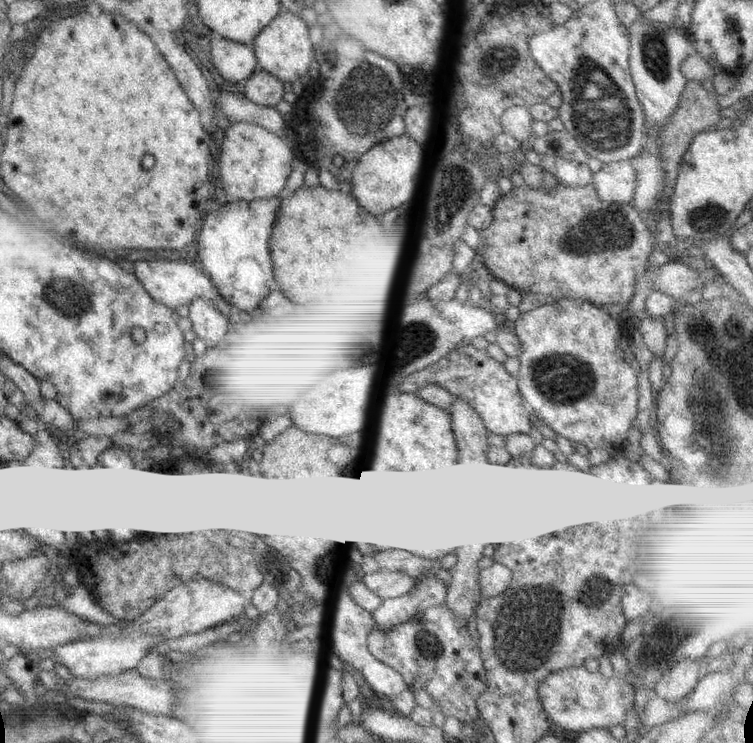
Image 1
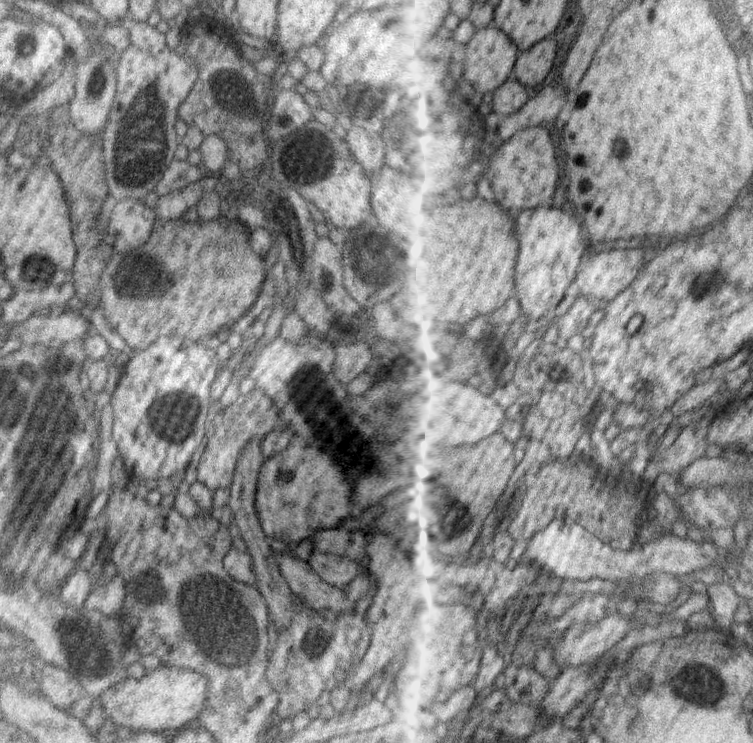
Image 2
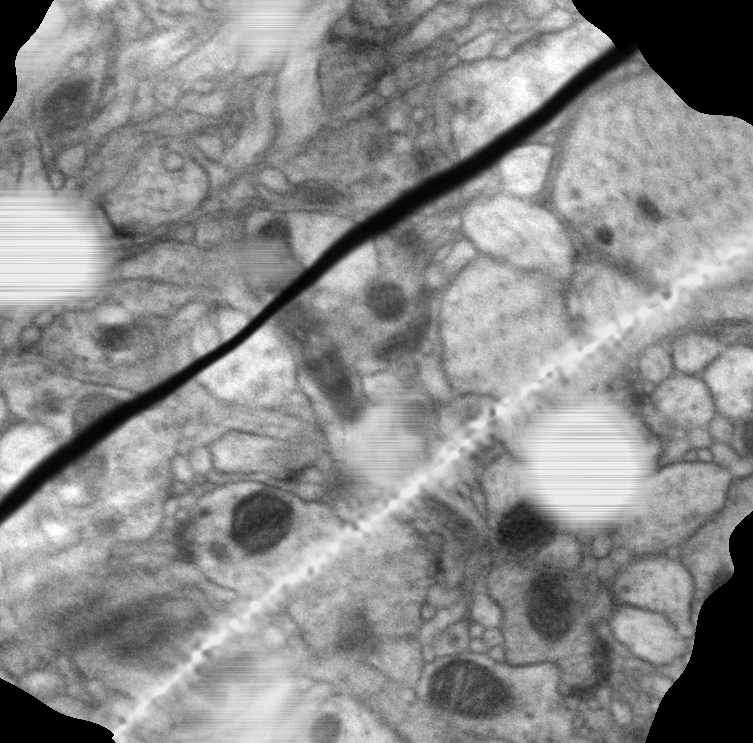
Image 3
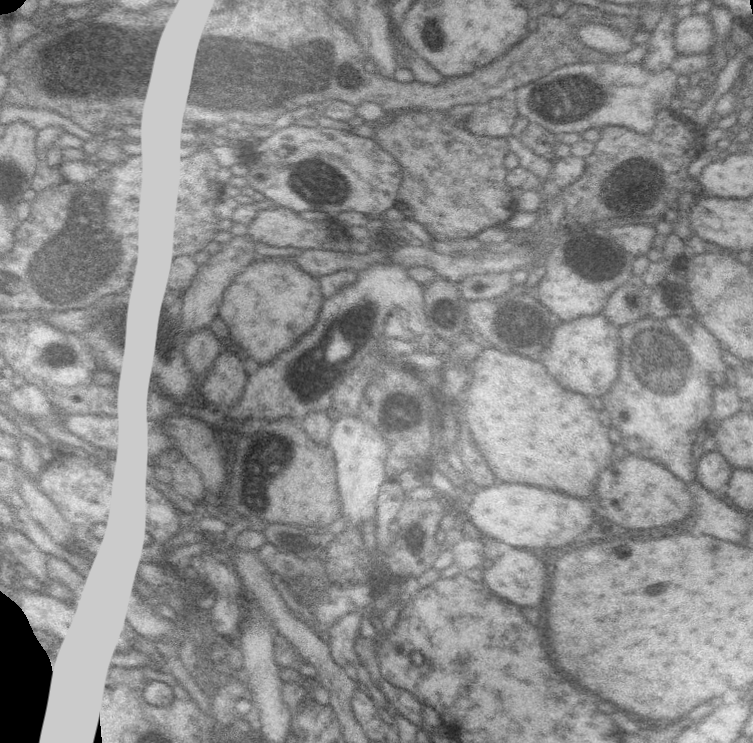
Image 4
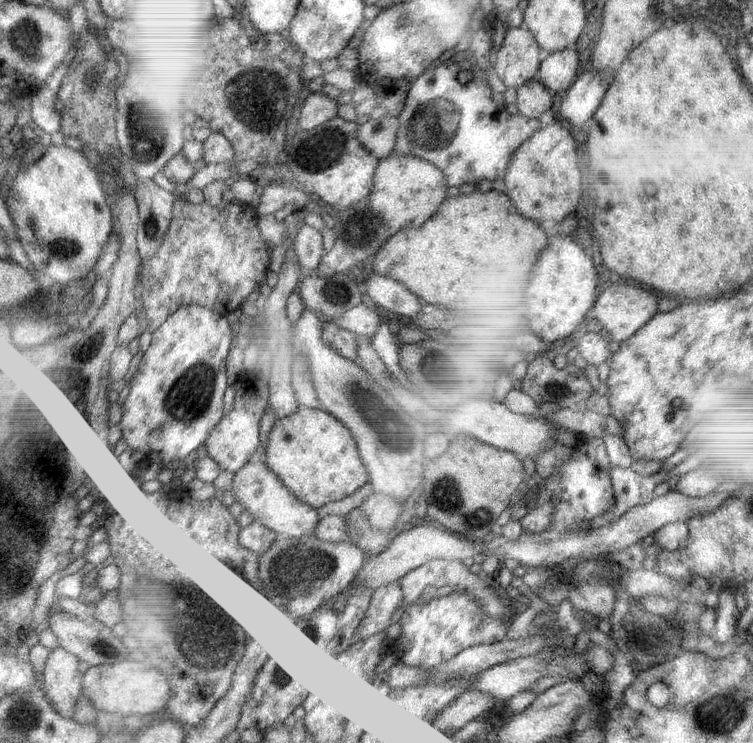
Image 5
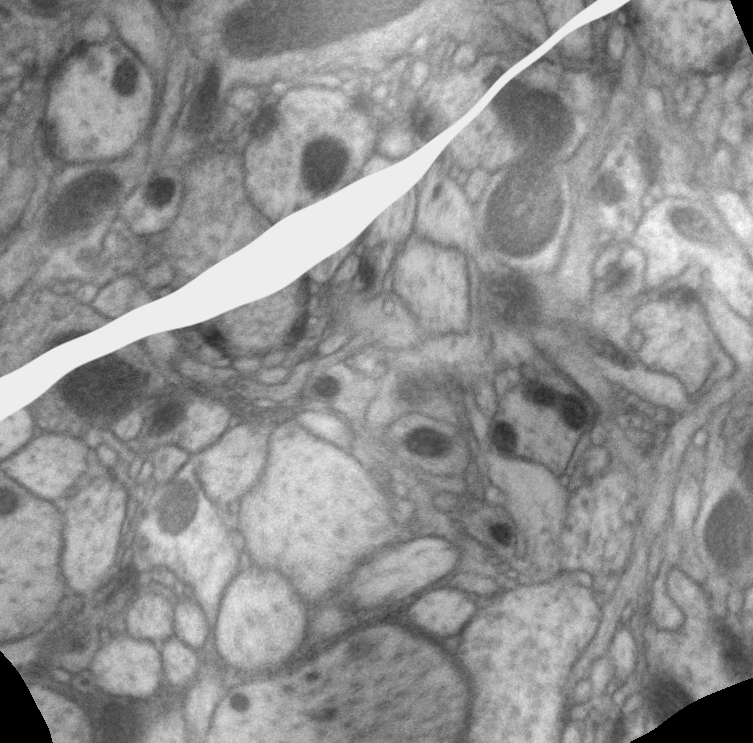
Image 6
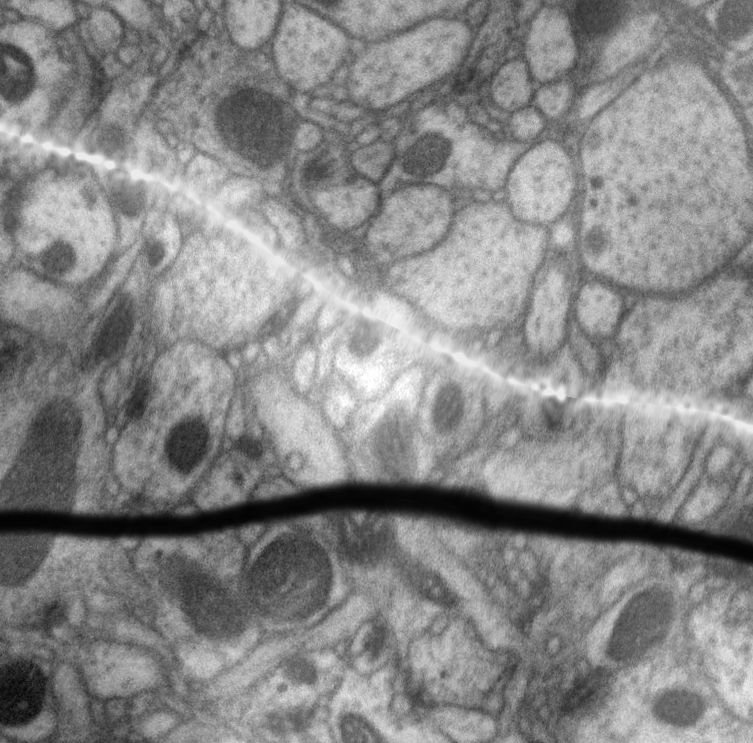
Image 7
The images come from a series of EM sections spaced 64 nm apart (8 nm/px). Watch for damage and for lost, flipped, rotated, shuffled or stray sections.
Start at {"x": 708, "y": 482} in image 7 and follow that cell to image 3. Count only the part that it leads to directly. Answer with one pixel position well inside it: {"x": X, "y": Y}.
{"x": 441, "y": 18}

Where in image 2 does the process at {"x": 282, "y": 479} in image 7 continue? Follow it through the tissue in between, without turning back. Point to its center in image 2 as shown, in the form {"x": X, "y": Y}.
{"x": 302, "y": 491}

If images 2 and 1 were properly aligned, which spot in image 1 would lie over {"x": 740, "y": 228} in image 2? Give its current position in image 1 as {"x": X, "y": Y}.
{"x": 33, "y": 247}

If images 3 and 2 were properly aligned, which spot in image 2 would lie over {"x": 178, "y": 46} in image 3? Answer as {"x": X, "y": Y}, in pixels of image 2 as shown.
{"x": 566, "y": 685}

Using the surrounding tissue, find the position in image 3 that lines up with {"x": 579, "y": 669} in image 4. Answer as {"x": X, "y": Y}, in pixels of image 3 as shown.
{"x": 604, "y": 98}

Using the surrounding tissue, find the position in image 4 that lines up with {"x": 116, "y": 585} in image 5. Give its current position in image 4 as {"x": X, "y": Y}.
{"x": 80, "y": 181}

